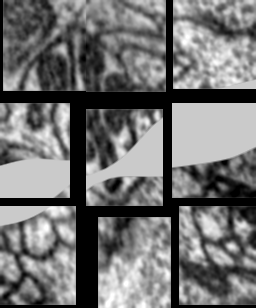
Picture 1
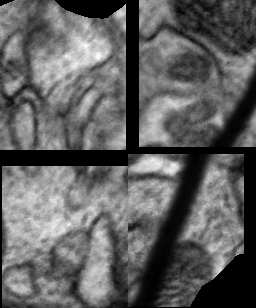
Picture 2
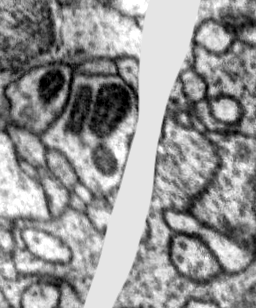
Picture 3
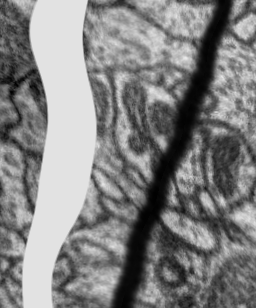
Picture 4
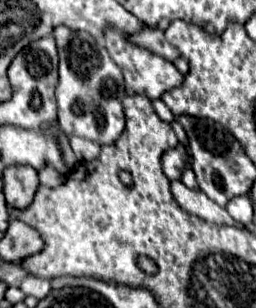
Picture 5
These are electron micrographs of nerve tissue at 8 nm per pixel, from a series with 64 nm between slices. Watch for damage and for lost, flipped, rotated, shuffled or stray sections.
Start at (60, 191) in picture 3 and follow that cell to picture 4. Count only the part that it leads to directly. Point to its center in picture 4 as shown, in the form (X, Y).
(106, 186)

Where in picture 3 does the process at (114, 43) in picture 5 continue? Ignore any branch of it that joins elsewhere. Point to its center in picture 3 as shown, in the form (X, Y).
(133, 73)

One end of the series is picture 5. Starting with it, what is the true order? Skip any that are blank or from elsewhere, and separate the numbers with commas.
5, 1, 4, 2, 3

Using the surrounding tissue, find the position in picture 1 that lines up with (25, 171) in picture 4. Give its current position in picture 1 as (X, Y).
(5, 153)

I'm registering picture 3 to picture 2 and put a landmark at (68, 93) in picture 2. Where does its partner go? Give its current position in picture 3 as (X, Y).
(31, 189)

